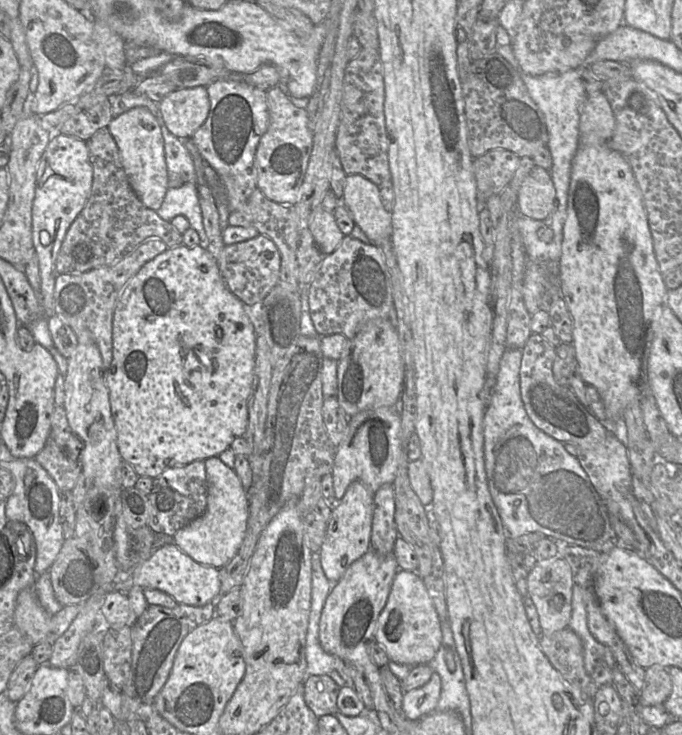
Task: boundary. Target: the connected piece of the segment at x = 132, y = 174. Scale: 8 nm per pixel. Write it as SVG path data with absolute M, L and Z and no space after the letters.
M135 107L114 118L108 129L118 146L122 165L133 190L147 208L158 211L168 190L169 176L163 134L156 117L146 107Z

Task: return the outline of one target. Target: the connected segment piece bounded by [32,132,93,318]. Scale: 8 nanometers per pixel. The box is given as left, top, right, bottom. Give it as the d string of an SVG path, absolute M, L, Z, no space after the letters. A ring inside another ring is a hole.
M59 132L52 133L39 163L36 173L35 197L32 205L32 240L39 261L40 291L37 297L42 298L46 309L46 317L53 314L53 295L56 273L55 262L65 235L84 209L92 190L93 166L90 162L89 149L86 141ZM41 230L50 234L50 244L44 246L39 240Z

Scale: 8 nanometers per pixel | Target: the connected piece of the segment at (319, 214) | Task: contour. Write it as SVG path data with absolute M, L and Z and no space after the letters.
M319 206L310 216L308 228L323 256L334 252L345 235L339 229L334 212Z

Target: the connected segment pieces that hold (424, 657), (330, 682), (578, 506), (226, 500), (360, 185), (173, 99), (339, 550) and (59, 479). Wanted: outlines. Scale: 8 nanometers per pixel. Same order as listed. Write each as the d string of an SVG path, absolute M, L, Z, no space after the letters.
M399 570L396 573L376 623L374 640L382 646L390 661L399 664L427 664L436 655L442 643L441 623L423 579L417 572Z
M308 675L303 686L305 703L317 718L338 712L337 696L341 687L329 675Z
M506 349L490 404L483 417L484 465L489 493L508 537L541 533L565 545L575 545L606 552L617 545L609 511L577 457L570 455L563 443L539 430L529 419L520 394L522 350Z
M218 456L207 458L204 463L207 475L206 510L179 529L172 539L181 551L197 563L219 569L232 560L245 538L249 500L236 472L225 465Z
M360 174L347 175L342 202L371 243L380 247L391 239L391 213L384 208L376 184Z
M205 86L176 89L160 102L159 109L167 129L177 138L192 138L210 111Z
M354 481L347 488L342 499L332 505L327 522L325 539L319 550L322 569L330 582L338 582L346 570L370 550L370 538L374 509L374 493L363 483Z
M55 406L51 429L35 460L48 472L60 492L71 491L82 473L81 439L71 429L64 407Z

